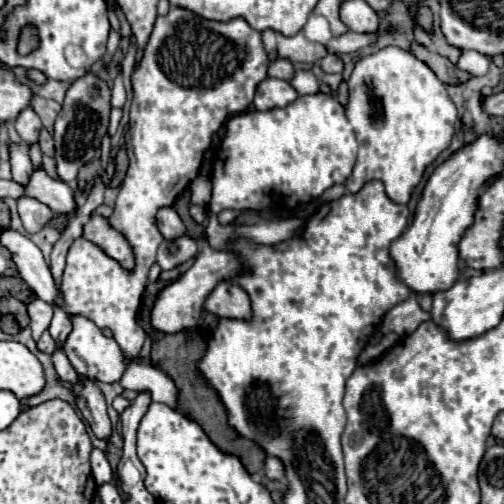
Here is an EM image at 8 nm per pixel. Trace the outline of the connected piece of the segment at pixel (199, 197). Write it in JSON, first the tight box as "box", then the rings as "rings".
{"box":[190,176,212,206],"rings":[[[198,176],[196,180],[192,180],[190,184],[190,192],[192,192],[192,200],[190,204],[198,204],[198,206],[206,206],[210,202],[210,194],[212,194],[212,184],[208,178]]]}

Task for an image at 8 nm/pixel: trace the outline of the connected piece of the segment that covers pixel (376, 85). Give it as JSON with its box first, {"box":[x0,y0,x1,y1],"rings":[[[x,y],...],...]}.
{"box":[346,46,458,204],"rings":[[[386,46],[362,58],[354,66],[348,88],[350,102],[346,116],[352,118],[360,144],[354,172],[346,182],[348,192],[354,194],[366,182],[380,180],[392,202],[406,204],[410,192],[422,180],[426,166],[450,146],[458,118],[456,106],[436,74],[412,52],[396,46]]]}

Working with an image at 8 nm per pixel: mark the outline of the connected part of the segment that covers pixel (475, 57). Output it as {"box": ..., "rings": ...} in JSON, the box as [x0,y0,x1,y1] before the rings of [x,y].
{"box":[458,50,490,76],"rings":[[[474,50],[462,52],[462,56],[458,60],[458,68],[470,72],[472,76],[484,76],[488,72],[488,66],[490,66],[490,58],[480,52],[474,52]]]}

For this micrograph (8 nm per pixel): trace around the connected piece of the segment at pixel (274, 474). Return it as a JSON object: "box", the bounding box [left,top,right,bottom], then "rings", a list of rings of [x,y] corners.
{"box":[264,456,284,480],"rings":[[[268,456],[266,458],[264,472],[272,480],[284,480],[284,464],[280,464],[280,460],[276,460],[276,456]]]}

